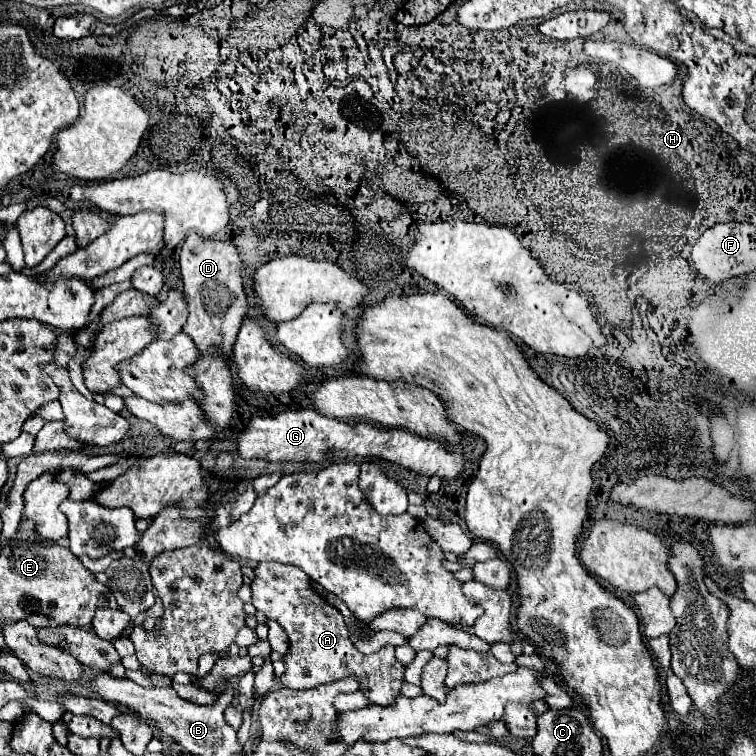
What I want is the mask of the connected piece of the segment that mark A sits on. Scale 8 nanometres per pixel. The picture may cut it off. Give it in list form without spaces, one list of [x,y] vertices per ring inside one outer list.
[[[260,563],[254,569],[250,589],[252,605],[266,613],[266,617],[276,619],[290,639],[290,649],[282,659],[286,667],[280,677],[282,687],[290,691],[316,689],[318,685],[334,683],[344,677],[356,677],[360,681],[358,691],[362,691],[376,705],[388,705],[400,693],[404,683],[404,665],[396,659],[395,647],[386,645],[370,655],[360,653],[348,637],[342,613],[310,587],[310,579],[298,567]]]

